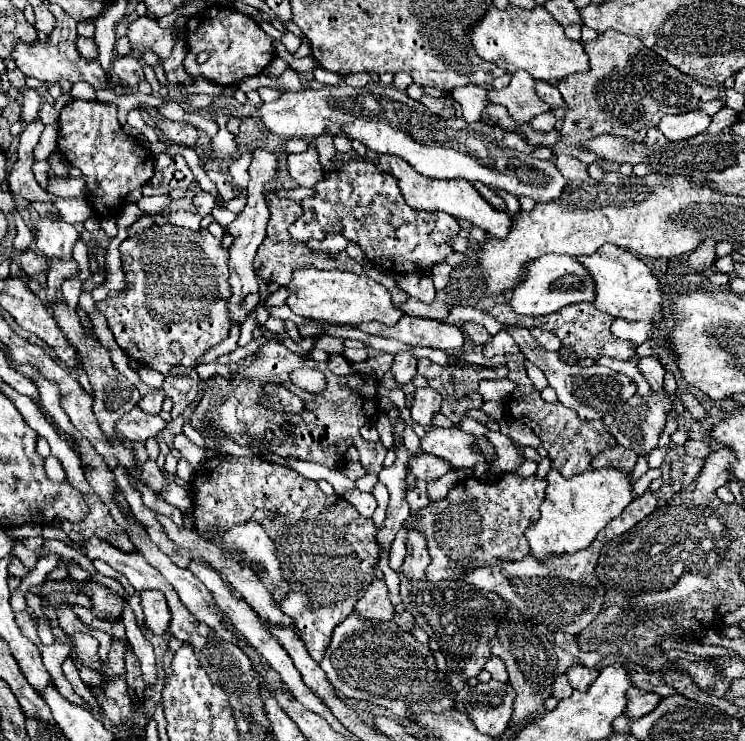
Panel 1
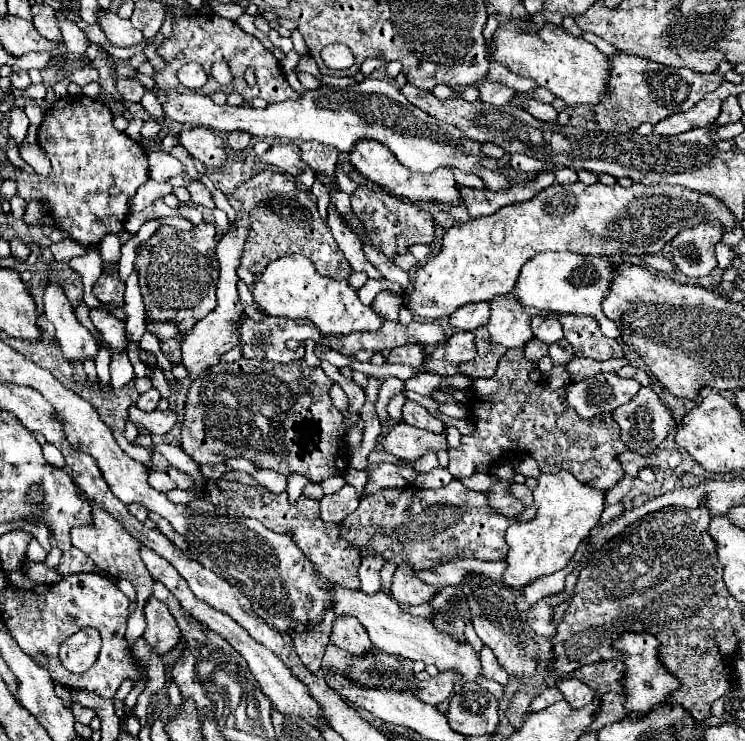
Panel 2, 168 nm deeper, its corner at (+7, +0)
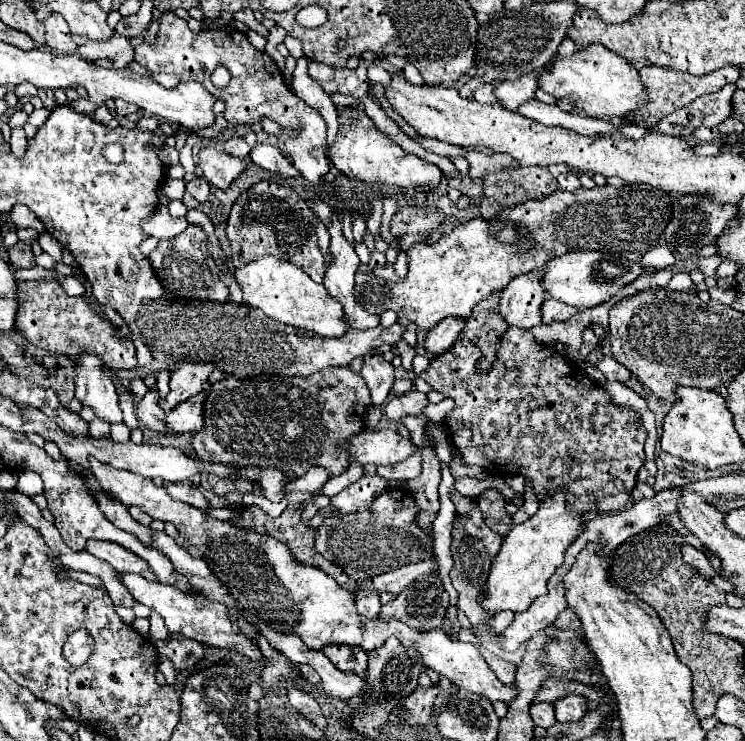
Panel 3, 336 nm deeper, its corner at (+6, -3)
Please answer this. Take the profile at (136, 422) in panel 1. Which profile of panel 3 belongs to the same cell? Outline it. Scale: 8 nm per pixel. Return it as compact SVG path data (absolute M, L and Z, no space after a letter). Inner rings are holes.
M199 392L197 396L191 396L191 400L177 404L177 408L167 412L165 426L177 434L199 432L203 428L203 400L205 394Z

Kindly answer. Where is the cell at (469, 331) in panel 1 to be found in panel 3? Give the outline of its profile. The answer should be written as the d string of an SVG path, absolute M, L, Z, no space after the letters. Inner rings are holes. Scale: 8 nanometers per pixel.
M514 326L507 329L497 348L494 367L487 376L477 372L479 358L481 350L461 338L453 348L435 356L429 368L421 372L421 378L429 382L433 390L455 400L455 408L445 418L445 424L453 444L461 450L463 462L481 466L495 476L527 476L533 480L539 500L551 496L557 486L565 484L569 488L569 510L575 512L625 510L637 482L637 472L645 462L643 446L647 430L641 424L639 412L611 404L601 384L589 380L581 368L567 362L555 348L538 344L529 330Z

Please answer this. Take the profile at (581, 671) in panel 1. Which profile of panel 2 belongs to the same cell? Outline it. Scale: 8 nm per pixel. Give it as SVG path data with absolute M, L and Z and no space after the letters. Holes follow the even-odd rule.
M574 677L560 679L556 683L556 687L560 689L560 693L564 695L564 701L568 701L568 705L572 709L580 709L580 707L592 703L594 697L596 697L596 693L592 689L588 689L588 685L584 685L582 681L578 681Z

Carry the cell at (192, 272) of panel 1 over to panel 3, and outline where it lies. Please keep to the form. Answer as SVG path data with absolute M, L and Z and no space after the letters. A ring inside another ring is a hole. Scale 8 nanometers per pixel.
M191 224L183 234L175 238L159 240L159 246L149 254L149 262L161 280L163 288L179 298L195 298L195 300L213 300L225 302L229 292L227 286L221 282L219 272L215 268L215 260L209 252L209 240L201 226Z

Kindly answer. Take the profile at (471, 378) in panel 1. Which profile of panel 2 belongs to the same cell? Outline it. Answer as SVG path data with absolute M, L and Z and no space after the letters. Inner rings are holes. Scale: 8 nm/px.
M480 325L474 331L474 335L476 335L478 355L472 361L461 363L459 369L468 377L492 377L496 373L496 365L498 365L500 357L506 353L506 349L504 349L504 345L494 343L490 339L486 325L484 327Z

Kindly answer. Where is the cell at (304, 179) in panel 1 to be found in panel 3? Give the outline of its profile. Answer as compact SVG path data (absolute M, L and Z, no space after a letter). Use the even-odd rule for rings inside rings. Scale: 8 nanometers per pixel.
M267 144L255 146L249 152L249 156L259 168L277 172L277 174L281 174L285 178L301 178L301 172L297 172L297 168L293 168L293 164L285 158L285 154L275 146L267 146Z

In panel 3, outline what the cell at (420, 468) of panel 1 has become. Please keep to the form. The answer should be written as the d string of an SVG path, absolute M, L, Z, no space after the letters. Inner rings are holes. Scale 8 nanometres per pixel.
M363 474L357 482L331 496L331 506L337 508L341 514L363 512L383 490L387 490L387 486L387 478L381 478L379 474Z

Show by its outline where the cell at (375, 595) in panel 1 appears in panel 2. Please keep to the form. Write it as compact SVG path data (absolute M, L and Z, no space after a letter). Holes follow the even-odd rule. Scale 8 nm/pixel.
M348 617L348 621L336 621L330 633L330 643L338 649L350 653L352 657L366 655L370 651L370 641L364 629L360 629L360 621Z

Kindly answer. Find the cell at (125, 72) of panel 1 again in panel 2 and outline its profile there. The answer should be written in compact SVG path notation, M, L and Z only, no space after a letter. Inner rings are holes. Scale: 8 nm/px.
M120 79L120 81L116 81L116 89L118 89L122 101L128 101L128 103L140 103L140 99L146 93L146 89L134 79Z

